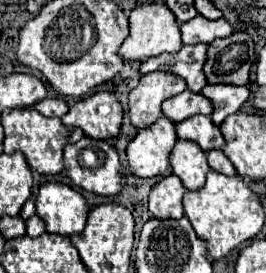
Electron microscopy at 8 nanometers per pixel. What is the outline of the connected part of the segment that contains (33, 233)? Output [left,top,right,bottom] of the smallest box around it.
[25,215,45,237]

